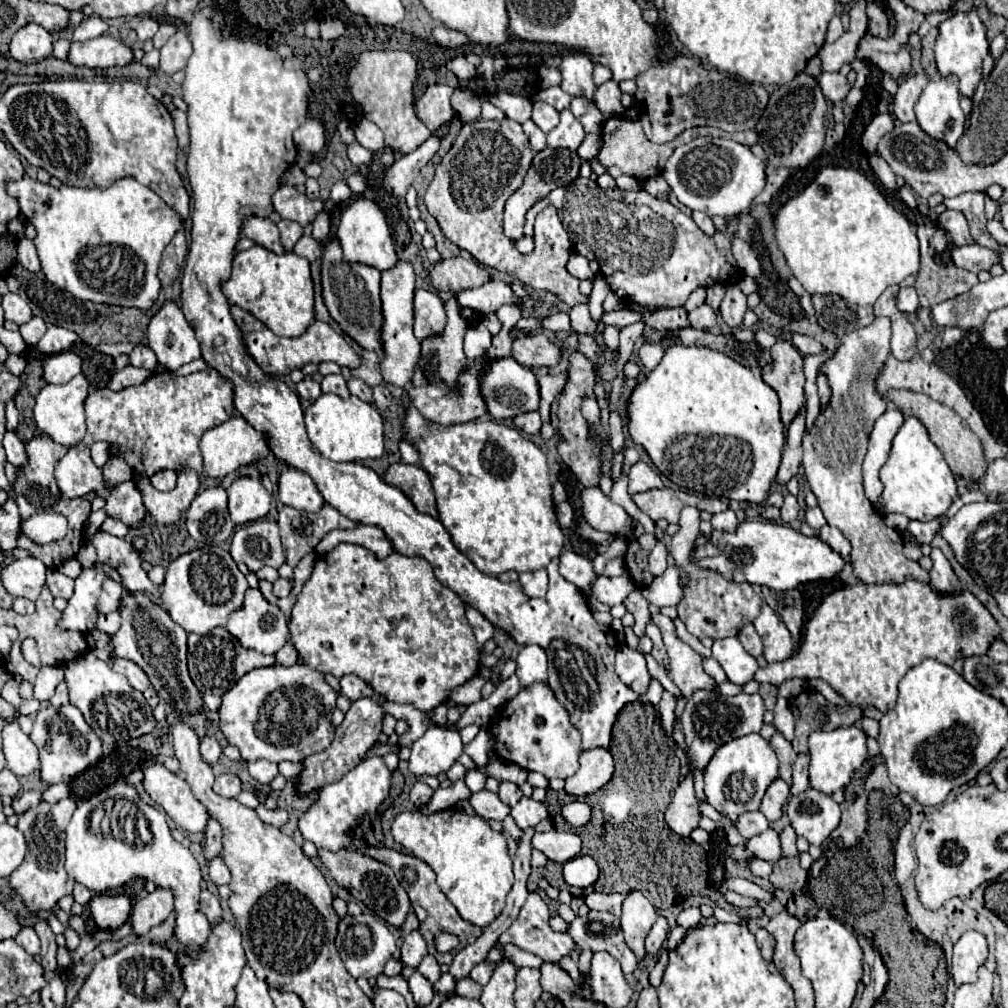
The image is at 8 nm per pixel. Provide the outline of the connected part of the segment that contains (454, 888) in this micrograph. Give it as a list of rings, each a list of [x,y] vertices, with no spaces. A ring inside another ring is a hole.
[[[457,808],[441,810],[431,816],[423,816],[415,810],[399,814],[391,832],[395,842],[403,844],[413,856],[425,860],[435,870],[437,886],[463,920],[483,928],[501,914],[513,886],[513,864],[503,834],[491,830],[483,818],[471,818]]]

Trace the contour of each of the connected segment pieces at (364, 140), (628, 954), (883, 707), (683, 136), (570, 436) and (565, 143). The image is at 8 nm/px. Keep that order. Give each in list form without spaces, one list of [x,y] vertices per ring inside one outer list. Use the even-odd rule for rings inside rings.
[[[363,118],[363,120],[357,124],[355,136],[357,136],[357,142],[359,142],[363,148],[371,150],[371,152],[377,152],[377,150],[383,148],[383,132],[381,132],[381,128],[379,128],[377,124],[369,122],[367,118]]]
[[[591,910],[585,918],[577,916],[573,922],[569,922],[567,934],[583,950],[591,950],[591,952],[607,950],[609,954],[613,954],[619,960],[621,970],[625,974],[631,974],[637,968],[637,958],[633,950],[625,946],[619,918],[615,918],[609,912]]]
[[[909,580],[901,586],[855,584],[829,594],[815,610],[813,618],[807,622],[805,638],[799,652],[783,662],[759,668],[755,680],[779,686],[783,680],[789,678],[803,678],[803,680],[821,678],[849,704],[857,704],[861,708],[873,704],[881,712],[889,712],[895,708],[897,684],[907,674],[907,670],[911,670],[925,658],[933,658],[947,666],[953,666],[959,654],[963,658],[983,656],[995,638],[997,638],[997,622],[993,622],[989,610],[985,610],[985,606],[981,606],[981,602],[973,598],[973,594],[969,592],[961,592],[957,594],[957,598],[937,598],[937,594],[933,594],[933,588],[929,584],[917,580]]]
[[[609,118],[603,126],[603,148],[597,156],[597,160],[609,168],[609,174],[613,178],[617,178],[619,174],[627,174],[627,176],[633,176],[637,178],[639,182],[651,178],[651,176],[657,176],[661,174],[667,158],[673,154],[673,150],[681,144],[687,144],[691,142],[693,138],[697,136],[717,136],[717,138],[729,138],[729,140],[735,140],[735,142],[741,142],[745,146],[753,146],[757,144],[757,132],[755,130],[747,130],[747,132],[741,132],[741,134],[729,134],[729,132],[723,132],[723,130],[717,130],[717,128],[711,128],[711,126],[703,126],[703,128],[689,128],[685,132],[681,132],[675,140],[667,142],[667,144],[653,144],[645,138],[643,134],[643,128],[641,128],[641,122],[639,120],[629,120],[629,118]]]
[[[573,352],[571,354],[571,366],[569,366],[569,380],[567,380],[567,384],[565,384],[565,388],[559,396],[559,430],[561,430],[561,436],[563,436],[563,440],[559,444],[559,454],[583,486],[597,486],[599,484],[599,474],[601,474],[597,442],[589,434],[587,420],[581,416],[583,398],[585,396],[595,396],[593,386],[595,386],[593,364],[581,352]]]
[[[561,112],[561,122],[553,132],[547,134],[547,144],[551,148],[567,148],[567,150],[577,150],[585,138],[581,122],[569,112]]]

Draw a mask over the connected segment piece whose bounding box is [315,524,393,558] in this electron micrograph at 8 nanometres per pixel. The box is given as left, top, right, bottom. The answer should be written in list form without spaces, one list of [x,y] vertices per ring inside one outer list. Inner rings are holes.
[[[359,524],[353,530],[333,530],[333,532],[329,532],[319,542],[319,546],[315,550],[317,550],[317,554],[327,554],[339,542],[351,542],[351,544],[365,546],[377,558],[387,558],[393,552],[393,546],[391,546],[389,538],[385,536],[385,532],[377,526],[365,526],[365,524]]]

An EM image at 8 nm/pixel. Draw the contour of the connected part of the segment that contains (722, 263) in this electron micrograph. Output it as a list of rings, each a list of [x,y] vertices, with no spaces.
[[[579,176],[569,186],[553,190],[553,194],[529,210],[525,236],[533,236],[535,216],[545,206],[557,208],[573,250],[589,260],[597,260],[603,278],[625,304],[637,302],[643,306],[675,308],[683,306],[697,288],[735,284],[741,272],[731,254],[731,240],[741,238],[751,244],[755,230],[755,218],[751,214],[739,214],[735,222],[725,224],[729,230],[717,230],[713,236],[707,236],[691,216],[683,214],[669,200],[661,200],[645,190],[603,190],[597,182]]]

